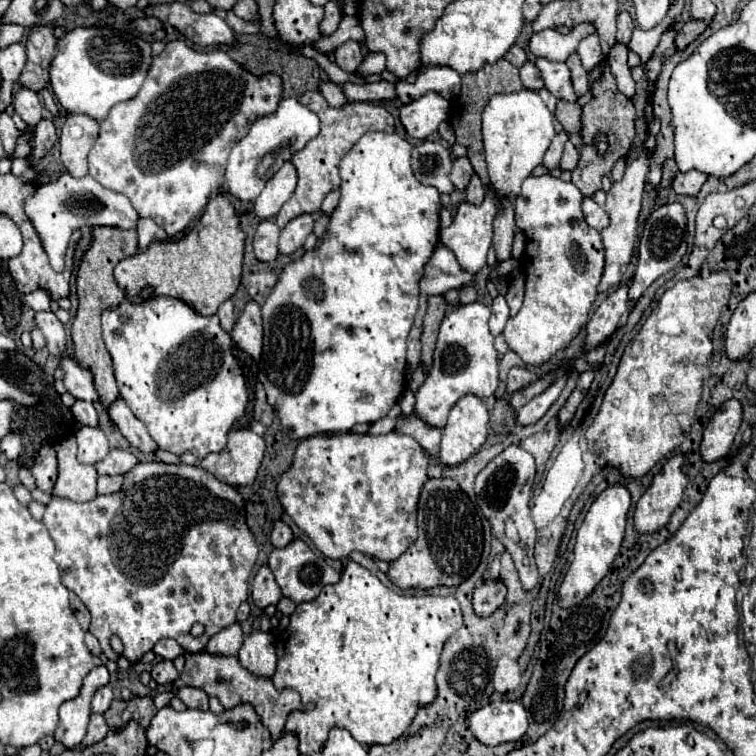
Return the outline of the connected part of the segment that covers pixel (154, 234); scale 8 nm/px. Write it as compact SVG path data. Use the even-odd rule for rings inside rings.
M139 219L139 225L135 227L137 235L139 235L139 247L147 249L153 241L165 241L167 235L163 233L163 229L159 229L155 225L155 221L151 219Z

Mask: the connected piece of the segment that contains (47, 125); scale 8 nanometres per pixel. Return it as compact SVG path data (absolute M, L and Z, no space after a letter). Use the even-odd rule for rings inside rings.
M41 119L35 125L35 149L33 149L33 157L41 159L45 153L49 153L53 149L53 145L57 143L57 133L55 133L55 125L51 119Z

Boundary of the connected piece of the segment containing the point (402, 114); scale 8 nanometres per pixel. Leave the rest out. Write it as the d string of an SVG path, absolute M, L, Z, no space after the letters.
M435 91L415 99L409 105L403 105L399 111L399 119L405 131L415 139L427 139L437 131L439 123L449 117L449 101Z

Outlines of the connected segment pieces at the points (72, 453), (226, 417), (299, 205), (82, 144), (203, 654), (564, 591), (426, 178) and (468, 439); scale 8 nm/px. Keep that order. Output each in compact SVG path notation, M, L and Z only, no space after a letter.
M69 437L63 443L55 445L55 451L59 461L59 477L53 487L53 495L79 503L91 501L97 495L97 471L93 465L83 465L77 461L75 437Z
M147 297L141 305L133 305L125 299L117 309L103 311L101 319L103 339L113 359L119 393L133 415L147 425L159 449L175 455L189 451L197 459L225 449L231 425L245 413L247 385L239 363L231 355L231 335L219 327L219 317L201 317L181 299Z
M305 91L299 101L303 101L303 105L307 105L313 113L319 113L319 121L321 121L321 131L319 137L311 139L299 153L295 153L291 157L297 173L299 173L299 183L297 189L293 193L293 197L281 207L281 211L275 217L275 223L279 225L279 229L283 229L291 219L303 215L303 213L315 213L319 211L323 197L337 189L341 179L339 179L339 161L341 157L359 141L359 137L363 137L369 131L389 131L389 111L381 105L375 103L345 103L339 109L333 109L319 91Z
M69 115L59 137L61 161L73 177L87 175L87 153L97 141L99 123L87 115Z
M185 651L183 655L185 655L185 669L179 675L179 679L175 681L175 687L183 687L183 685L199 687L207 695L217 697L225 709L231 709L239 703L251 703L255 713L261 717L263 725L271 731L273 741L283 733L283 725L285 725L287 715L295 709L301 709L301 701L299 701L297 691L293 691L293 689L277 691L269 677L255 677L253 673L243 669L243 665L239 665L239 659L233 655L231 657L211 655L207 651L199 651L199 653Z
M617 485L617 487L607 487L589 507L589 511L577 531L577 541L575 541L575 549L573 549L575 559L559 587L559 605L563 609L569 609L569 607L581 603L611 569L613 559L619 553L621 541L625 535L625 521L627 521L629 505L631 505L629 491L623 485Z
M423 141L413 147L413 175L423 185L433 185L439 193L453 193L449 171L453 165L451 151L439 141Z
M475 395L461 397L443 427L441 455L443 465L461 465L481 449L489 433L489 411Z

